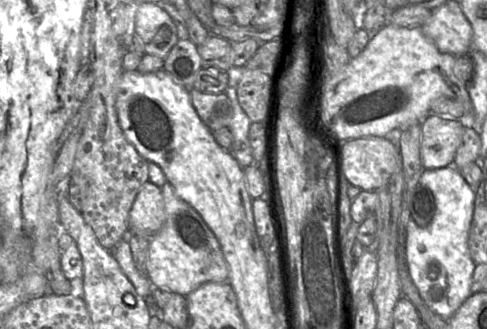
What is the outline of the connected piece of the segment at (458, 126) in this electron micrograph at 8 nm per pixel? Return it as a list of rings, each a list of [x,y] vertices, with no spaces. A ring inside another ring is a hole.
[[[428,114],[420,123],[420,159],[424,169],[453,166],[463,123],[451,114]]]

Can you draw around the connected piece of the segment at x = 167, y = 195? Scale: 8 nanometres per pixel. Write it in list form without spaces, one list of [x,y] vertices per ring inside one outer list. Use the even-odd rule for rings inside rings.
[[[166,182],[161,186],[166,219],[163,227],[149,239],[146,275],[153,286],[187,296],[206,282],[226,282],[229,268],[220,245],[198,212],[176,194]]]

